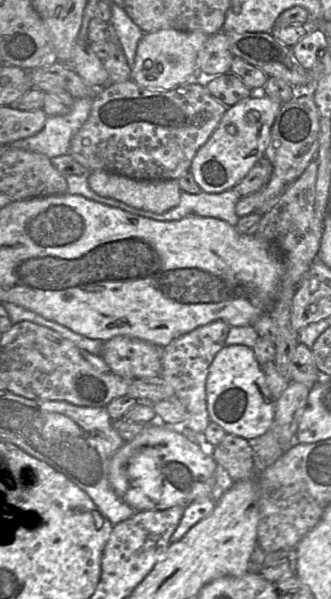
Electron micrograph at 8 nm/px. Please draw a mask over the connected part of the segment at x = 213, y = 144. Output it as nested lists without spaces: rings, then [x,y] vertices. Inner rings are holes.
[[[261,92],[226,108],[219,124],[198,149],[190,165],[189,171],[201,191],[221,193],[232,189],[246,176],[253,165],[264,156],[271,127],[282,104],[284,103]]]

